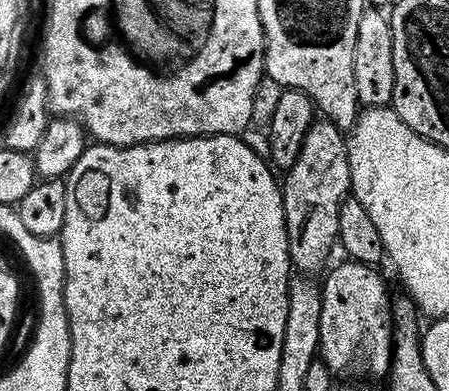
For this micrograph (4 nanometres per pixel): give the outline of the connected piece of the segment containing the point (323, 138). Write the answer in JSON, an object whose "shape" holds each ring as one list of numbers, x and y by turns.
{"shape":[[317,123,314,124,313,128,310,129,308,135,305,137,305,145,301,149,301,154,297,157,297,162,294,163,293,168,288,170,287,177,289,182,284,182,283,185,283,196,285,199,285,230,289,233,289,259,292,268,297,268,296,272,301,275,317,275,321,268,326,268,325,260,329,257,329,252,338,244,340,235,340,211,342,205,345,204,347,198,350,196,349,193,349,176,351,176,351,170,349,167,349,150,347,148,347,137,342,130,338,129,336,125,332,123]]}

